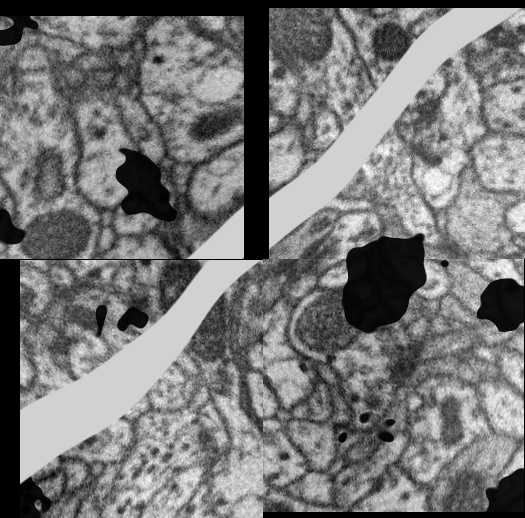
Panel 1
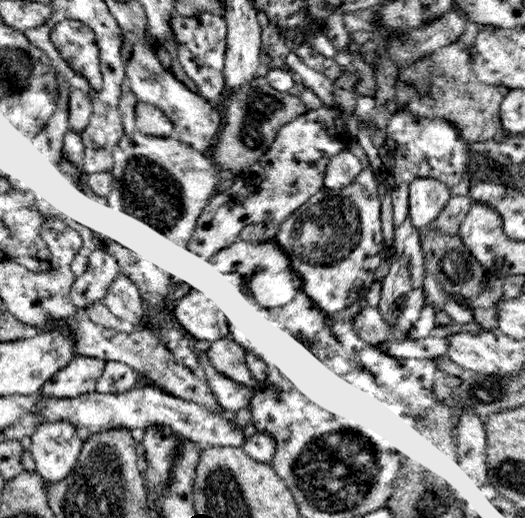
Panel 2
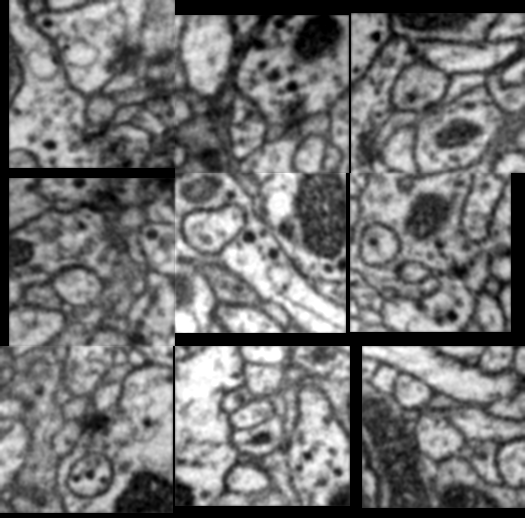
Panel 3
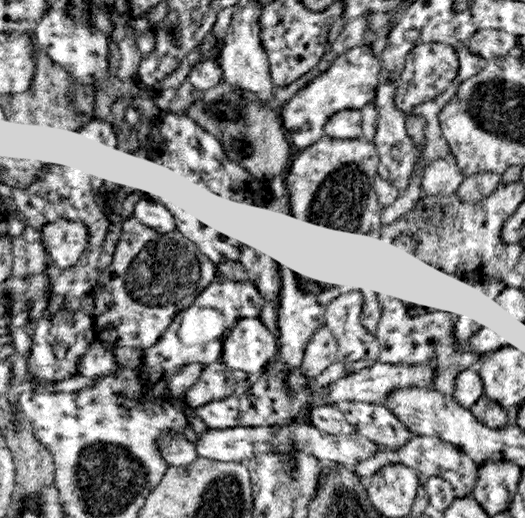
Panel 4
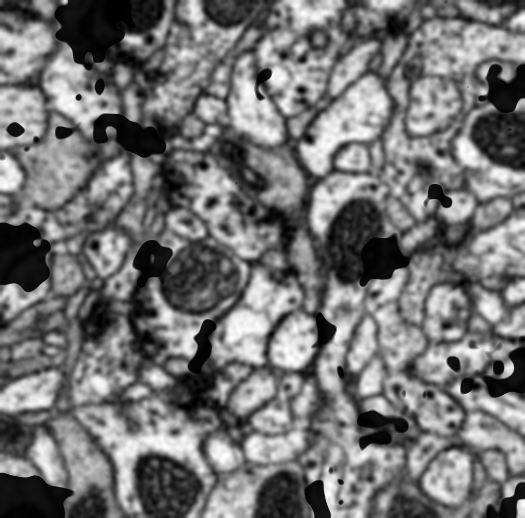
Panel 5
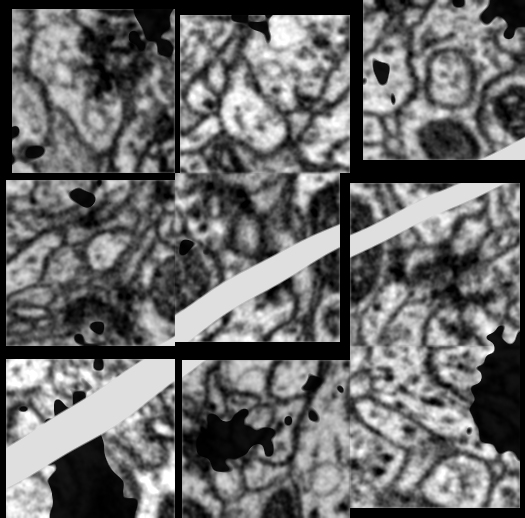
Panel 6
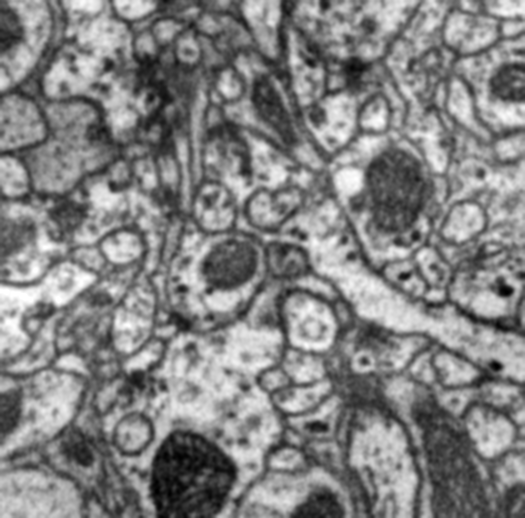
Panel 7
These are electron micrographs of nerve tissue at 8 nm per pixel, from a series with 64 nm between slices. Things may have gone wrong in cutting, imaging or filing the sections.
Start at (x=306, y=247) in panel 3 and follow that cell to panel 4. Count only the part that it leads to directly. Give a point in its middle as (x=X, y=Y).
(x=333, y=186)

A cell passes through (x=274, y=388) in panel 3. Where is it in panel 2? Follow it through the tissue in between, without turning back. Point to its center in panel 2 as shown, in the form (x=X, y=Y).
(x=226, y=357)

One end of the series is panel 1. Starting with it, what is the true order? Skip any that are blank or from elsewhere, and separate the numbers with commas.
1, 6, 5, 4, 2, 7, 3

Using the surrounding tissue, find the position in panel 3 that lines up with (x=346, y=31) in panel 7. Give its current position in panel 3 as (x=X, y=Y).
(x=295, y=72)

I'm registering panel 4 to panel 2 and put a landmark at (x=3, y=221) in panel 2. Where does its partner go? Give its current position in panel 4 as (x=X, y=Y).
(x=465, y=229)

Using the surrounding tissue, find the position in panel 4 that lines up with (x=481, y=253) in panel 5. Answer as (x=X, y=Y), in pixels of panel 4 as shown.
(x=457, y=241)

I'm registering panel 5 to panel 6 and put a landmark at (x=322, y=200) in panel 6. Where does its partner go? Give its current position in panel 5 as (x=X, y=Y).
(x=339, y=225)

